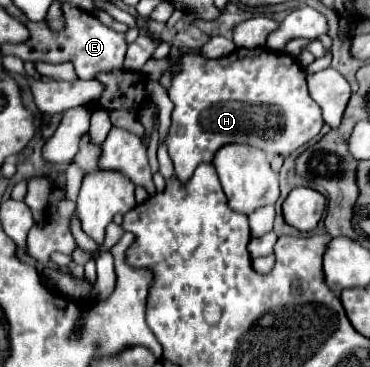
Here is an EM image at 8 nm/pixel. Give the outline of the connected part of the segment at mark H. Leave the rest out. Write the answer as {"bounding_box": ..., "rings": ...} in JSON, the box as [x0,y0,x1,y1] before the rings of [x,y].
{"bounding_box":[167,48,323,184],"rings":[[[237,48],[233,54],[217,60],[203,58],[195,52],[185,54],[181,60],[181,72],[173,78],[173,86],[169,88],[169,98],[173,100],[175,110],[167,148],[171,150],[175,174],[183,184],[193,176],[201,162],[211,164],[215,152],[225,144],[249,144],[267,154],[289,156],[313,140],[323,128],[321,108],[307,92],[307,74],[301,64],[289,54],[273,54],[267,48]]]}

